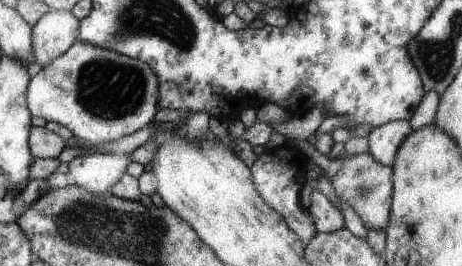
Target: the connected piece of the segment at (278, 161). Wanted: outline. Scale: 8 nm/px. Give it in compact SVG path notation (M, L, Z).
M285 143L280 148L270 150L259 158L257 157L250 168L258 193L261 193L261 196L285 218L290 229L298 234L306 246L318 233L312 215L308 215L304 211L304 207L300 207L300 187L302 187L302 181L306 177L308 160L307 156L303 155L297 148L288 147Z

